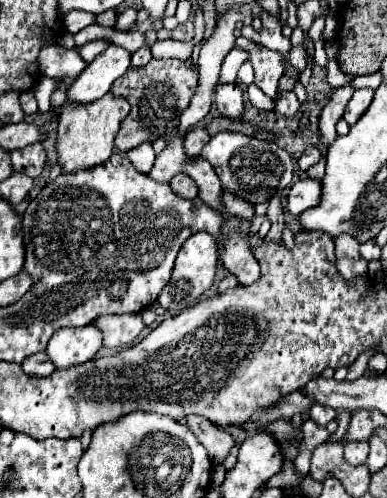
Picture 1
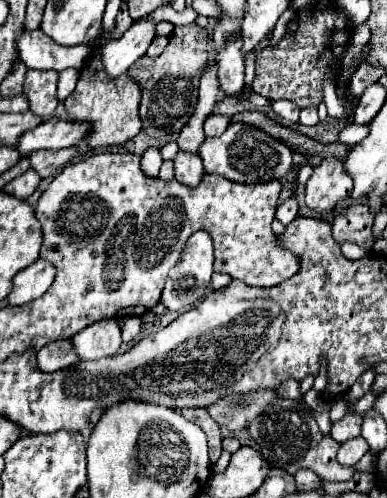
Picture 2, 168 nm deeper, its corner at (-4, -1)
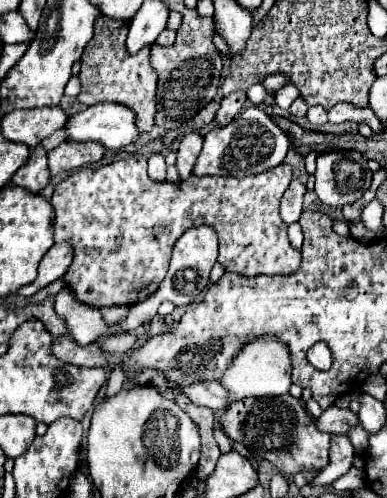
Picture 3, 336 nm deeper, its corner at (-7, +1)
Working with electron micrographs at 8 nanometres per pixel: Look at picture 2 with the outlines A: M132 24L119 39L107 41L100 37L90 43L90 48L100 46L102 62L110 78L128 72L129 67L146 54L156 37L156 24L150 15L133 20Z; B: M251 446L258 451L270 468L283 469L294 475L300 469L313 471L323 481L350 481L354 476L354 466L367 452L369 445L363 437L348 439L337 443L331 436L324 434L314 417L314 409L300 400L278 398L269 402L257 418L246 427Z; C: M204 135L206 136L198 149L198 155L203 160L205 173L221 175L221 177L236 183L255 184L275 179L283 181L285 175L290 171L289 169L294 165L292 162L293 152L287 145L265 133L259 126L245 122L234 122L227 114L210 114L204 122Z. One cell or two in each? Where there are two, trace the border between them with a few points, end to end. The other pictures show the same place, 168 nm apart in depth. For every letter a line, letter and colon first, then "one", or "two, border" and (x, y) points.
A: one
B: two, border (340, 443), (336, 451), (336, 460), (340, 464), (353, 467)
C: two, border (233, 121), (218, 136), (206, 136)

